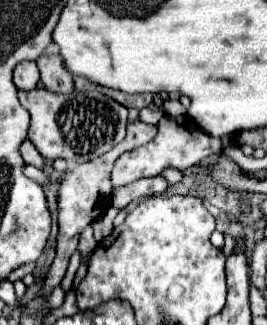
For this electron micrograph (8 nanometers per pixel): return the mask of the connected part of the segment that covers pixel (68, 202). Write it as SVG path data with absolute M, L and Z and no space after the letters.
M140 120L136 122L130 122L128 124L128 134L126 138L116 144L110 152L102 154L100 158L96 160L90 160L86 164L78 164L76 168L64 172L62 180L60 180L60 188L58 188L58 244L56 244L56 258L44 278L44 284L42 284L42 290L36 298L46 298L64 278L66 274L66 268L68 268L68 260L70 256L74 254L74 250L78 248L78 236L80 232L92 224L110 204L110 192L112 192L112 184L110 184L110 172L112 172L112 166L116 162L116 158L120 154L124 154L126 150L134 150L146 142L150 142L158 132L158 126L154 124L144 124Z

